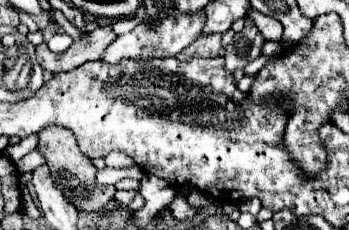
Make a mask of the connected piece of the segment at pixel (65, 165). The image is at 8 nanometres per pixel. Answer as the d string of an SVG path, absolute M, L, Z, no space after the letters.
M61 126L43 128L39 132L39 146L37 148L43 152L47 166L53 172L53 180L57 180L57 186L65 192L65 196L71 200L71 204L75 208L79 208L81 212L89 212L89 206L105 206L107 202L113 200L115 186L97 184L97 178L95 178L97 168L93 166L91 158L87 158L79 150L79 144L77 144L73 132L69 132L67 128L61 128Z

